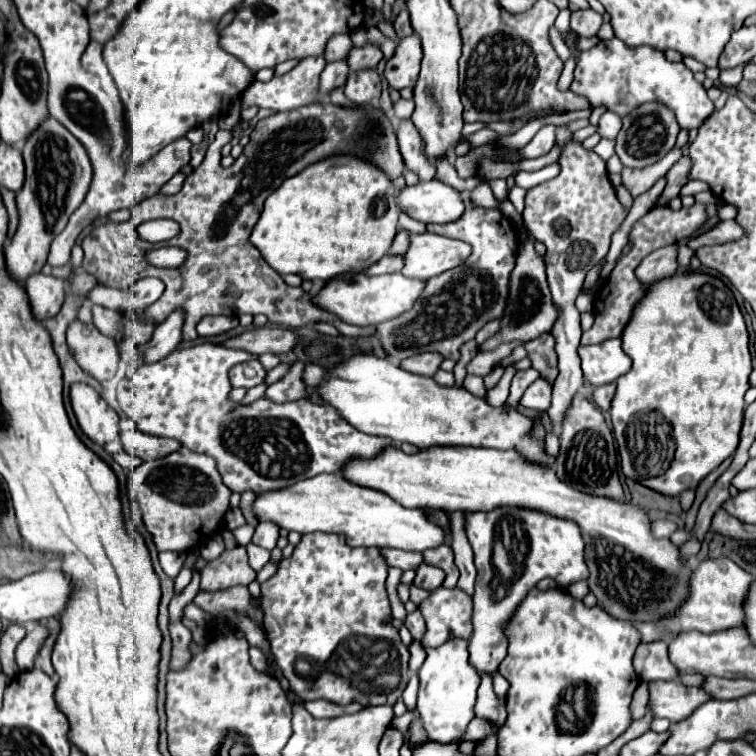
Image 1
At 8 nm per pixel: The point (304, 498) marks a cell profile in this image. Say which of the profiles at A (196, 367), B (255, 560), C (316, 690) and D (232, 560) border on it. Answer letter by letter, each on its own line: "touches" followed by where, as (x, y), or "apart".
A: touches (299, 481)
B: apart
C: touches (344, 537)
D: apart

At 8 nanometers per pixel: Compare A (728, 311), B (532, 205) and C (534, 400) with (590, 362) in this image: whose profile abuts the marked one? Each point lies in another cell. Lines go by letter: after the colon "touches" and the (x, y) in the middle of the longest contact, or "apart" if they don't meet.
A: touches (628, 357)
B: touches (580, 363)
C: apart

